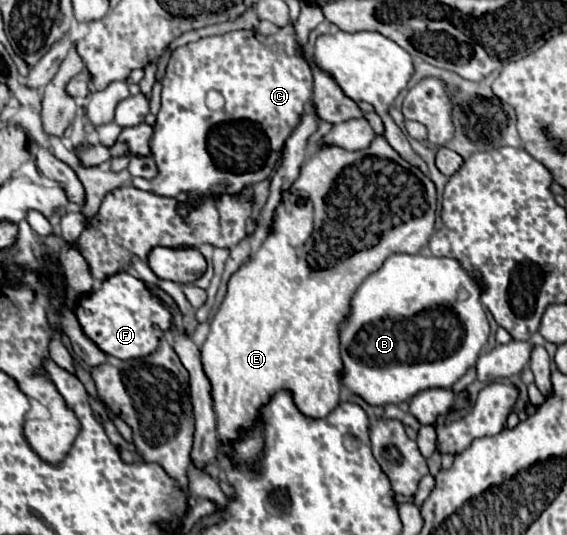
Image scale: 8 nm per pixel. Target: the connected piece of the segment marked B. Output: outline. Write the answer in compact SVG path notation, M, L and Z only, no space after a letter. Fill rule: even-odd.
M419 253L389 255L381 269L361 283L353 295L349 319L341 327L343 385L363 397L369 405L403 403L425 389L449 389L475 365L481 347L489 339L489 321L479 299L481 287L477 281L479 279L471 277L469 271L451 257L423 257ZM461 287L467 287L471 293L467 301L457 297Z

